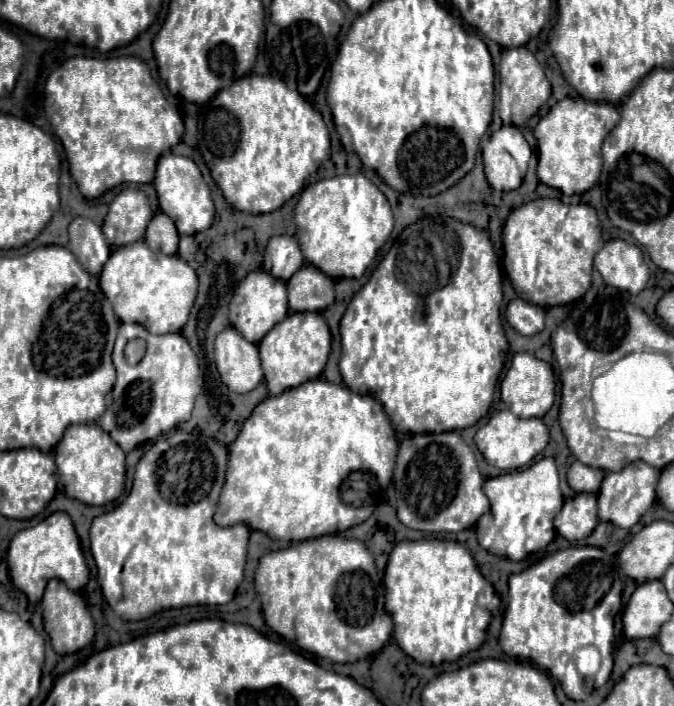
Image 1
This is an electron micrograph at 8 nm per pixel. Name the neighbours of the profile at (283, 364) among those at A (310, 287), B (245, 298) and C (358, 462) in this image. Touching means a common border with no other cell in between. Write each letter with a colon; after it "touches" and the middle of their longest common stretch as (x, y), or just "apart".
A: touches (306, 311)
B: touches (273, 327)
C: touches (294, 387)

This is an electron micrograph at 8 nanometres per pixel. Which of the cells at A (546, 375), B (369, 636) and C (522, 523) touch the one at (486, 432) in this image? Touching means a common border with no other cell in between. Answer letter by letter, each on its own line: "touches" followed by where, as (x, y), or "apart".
A: touches (521, 416)
B: apart
C: touches (517, 469)

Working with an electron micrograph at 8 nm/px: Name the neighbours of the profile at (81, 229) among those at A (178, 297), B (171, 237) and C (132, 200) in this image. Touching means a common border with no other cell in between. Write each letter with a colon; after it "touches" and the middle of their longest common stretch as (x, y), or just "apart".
A: touches (106, 262)
B: apart
C: touches (106, 240)

